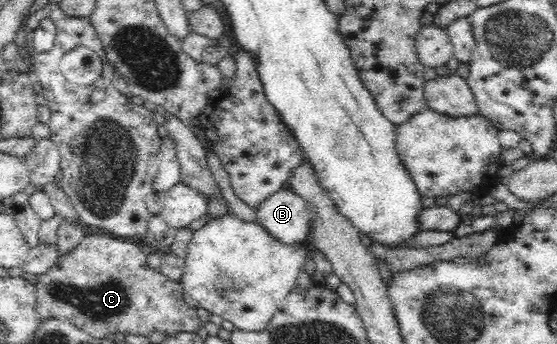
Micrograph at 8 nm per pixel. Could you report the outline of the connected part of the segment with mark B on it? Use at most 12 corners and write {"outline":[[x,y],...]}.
{"outline":[[280,190],[257,207],[255,222],[286,245],[309,244],[304,198]]}

